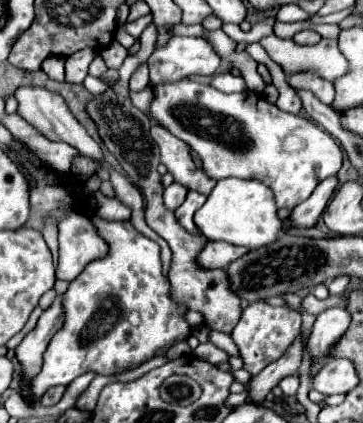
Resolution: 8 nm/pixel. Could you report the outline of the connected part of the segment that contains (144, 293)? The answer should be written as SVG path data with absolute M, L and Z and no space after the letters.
M93 215L99 235L109 243L109 253L91 261L83 273L71 281L63 311L63 329L55 333L41 371L27 383L27 399L41 403L41 397L57 385L69 385L75 377L95 371L117 375L151 359L163 345L185 341L191 327L181 319L183 309L169 297L169 283L161 273L159 247L143 237L129 221L103 221Z

